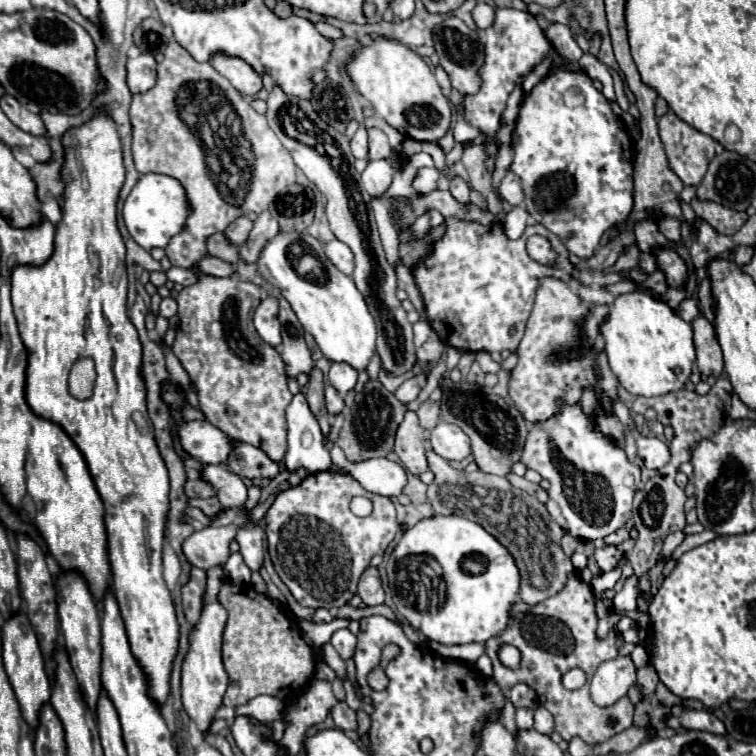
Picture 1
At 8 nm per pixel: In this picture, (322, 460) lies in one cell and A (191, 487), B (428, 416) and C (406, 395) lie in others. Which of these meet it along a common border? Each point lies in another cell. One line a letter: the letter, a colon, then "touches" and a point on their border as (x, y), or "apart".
A: apart
B: apart
C: apart

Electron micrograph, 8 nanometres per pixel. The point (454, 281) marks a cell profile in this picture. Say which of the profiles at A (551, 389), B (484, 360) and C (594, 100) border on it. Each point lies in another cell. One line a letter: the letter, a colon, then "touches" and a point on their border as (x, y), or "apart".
A: touches (533, 301)
B: touches (482, 350)
C: touches (554, 235)

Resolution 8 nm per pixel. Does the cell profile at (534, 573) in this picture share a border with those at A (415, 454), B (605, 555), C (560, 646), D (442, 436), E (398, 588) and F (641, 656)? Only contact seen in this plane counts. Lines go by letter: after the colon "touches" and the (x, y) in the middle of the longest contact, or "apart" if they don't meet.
A: touches (425, 457)
B: apart
C: touches (550, 596)
D: touches (437, 453)
E: touches (495, 538)
F: apart

